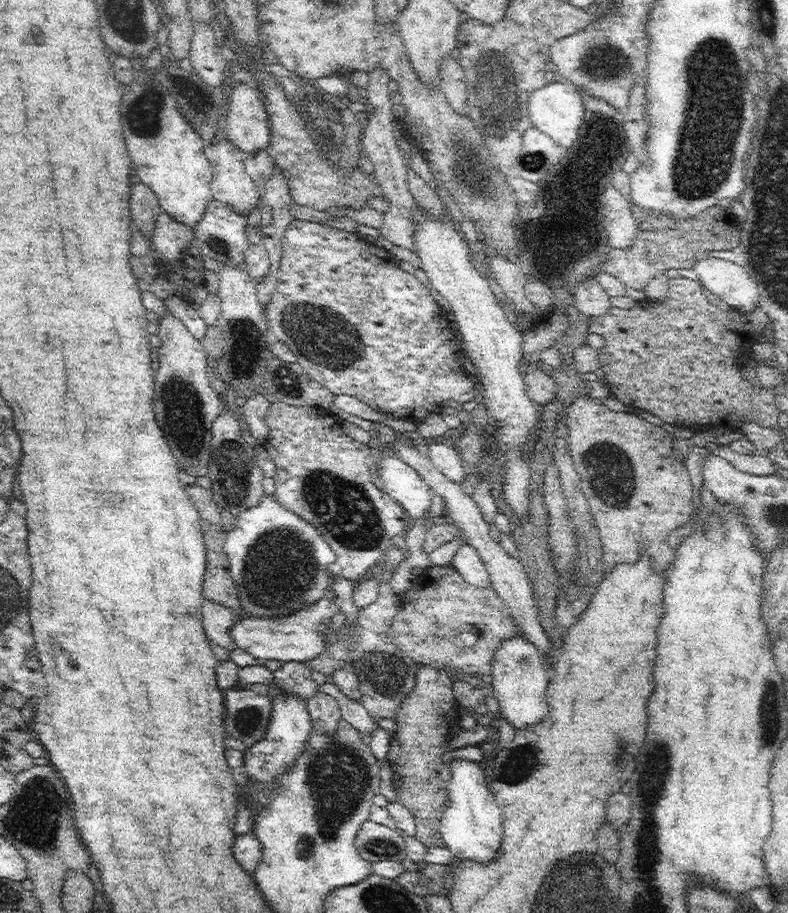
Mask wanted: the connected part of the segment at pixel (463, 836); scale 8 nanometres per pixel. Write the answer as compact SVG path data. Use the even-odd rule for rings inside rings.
M468 755L452 766L452 780L448 786L450 806L442 817L439 831L452 856L480 866L490 866L502 846L503 816L484 780L481 768L474 761L468 761Z

